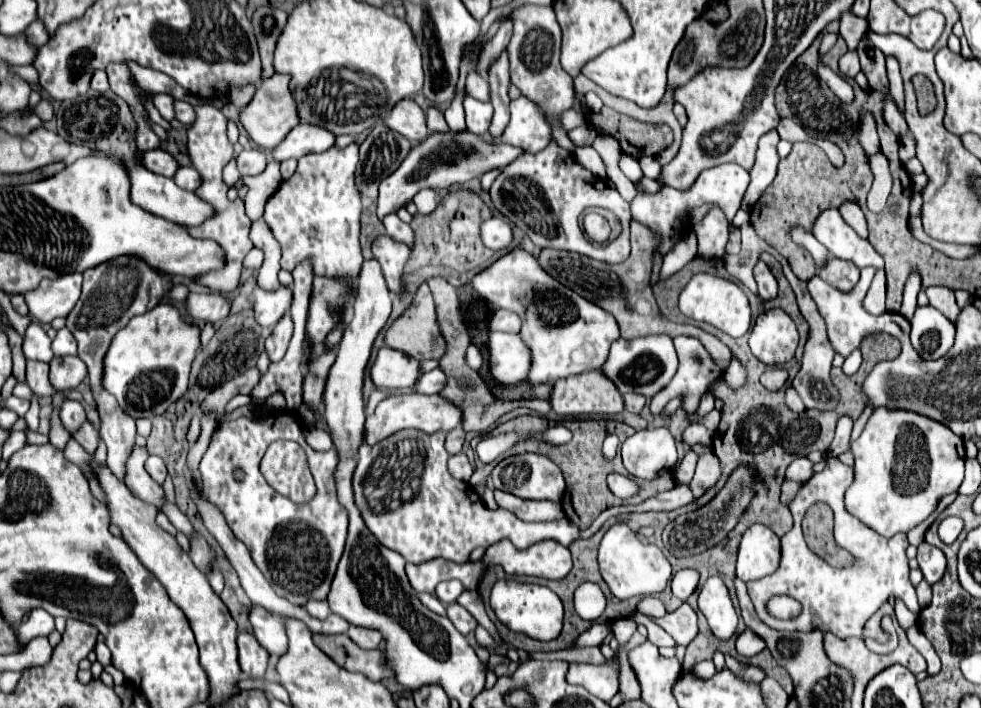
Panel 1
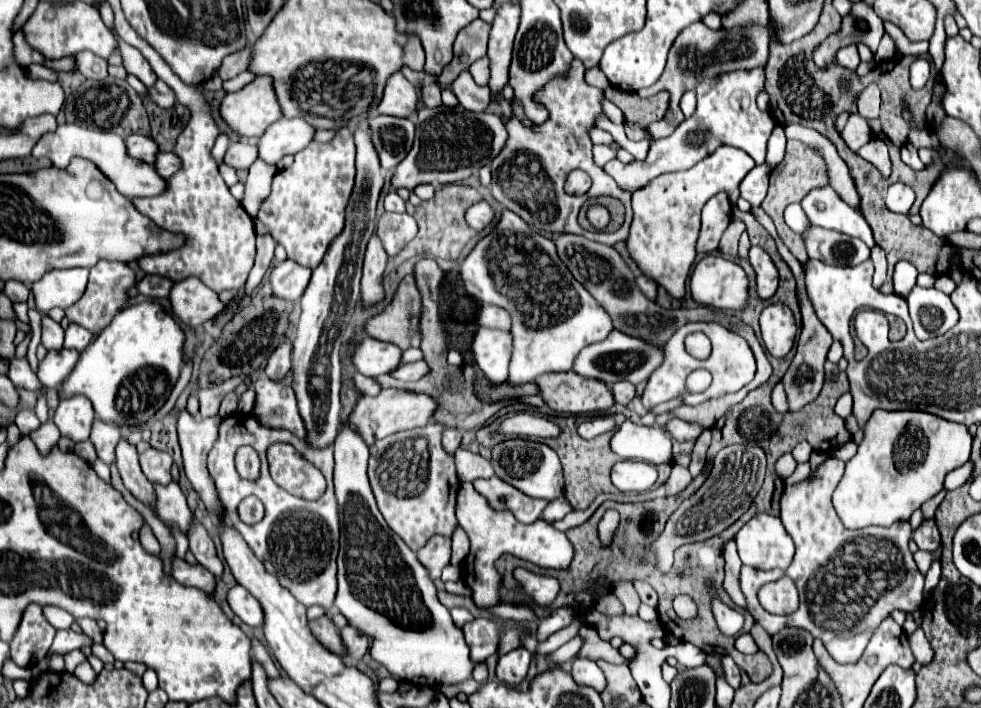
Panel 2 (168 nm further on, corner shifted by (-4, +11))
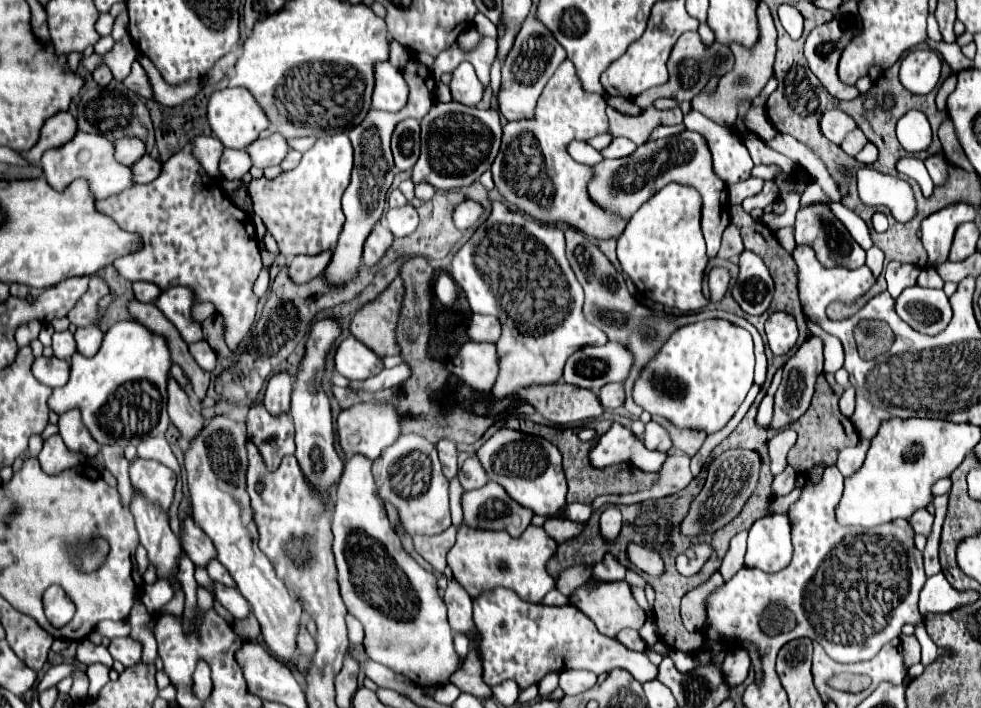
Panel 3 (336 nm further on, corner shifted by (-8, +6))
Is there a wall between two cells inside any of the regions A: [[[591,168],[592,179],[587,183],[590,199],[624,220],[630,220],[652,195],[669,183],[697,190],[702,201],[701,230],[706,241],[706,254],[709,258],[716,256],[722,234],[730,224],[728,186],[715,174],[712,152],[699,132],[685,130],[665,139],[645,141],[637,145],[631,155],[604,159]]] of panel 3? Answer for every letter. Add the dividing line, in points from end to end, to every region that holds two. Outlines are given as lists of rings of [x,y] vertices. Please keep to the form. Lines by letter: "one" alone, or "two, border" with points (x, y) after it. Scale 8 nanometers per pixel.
A: one

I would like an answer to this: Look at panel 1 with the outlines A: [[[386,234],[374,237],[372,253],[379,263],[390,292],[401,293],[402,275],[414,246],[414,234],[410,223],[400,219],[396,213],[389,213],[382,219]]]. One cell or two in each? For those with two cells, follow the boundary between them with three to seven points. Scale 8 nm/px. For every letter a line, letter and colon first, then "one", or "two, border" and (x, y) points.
A: two, border (386, 234), (400, 240), (411, 248)

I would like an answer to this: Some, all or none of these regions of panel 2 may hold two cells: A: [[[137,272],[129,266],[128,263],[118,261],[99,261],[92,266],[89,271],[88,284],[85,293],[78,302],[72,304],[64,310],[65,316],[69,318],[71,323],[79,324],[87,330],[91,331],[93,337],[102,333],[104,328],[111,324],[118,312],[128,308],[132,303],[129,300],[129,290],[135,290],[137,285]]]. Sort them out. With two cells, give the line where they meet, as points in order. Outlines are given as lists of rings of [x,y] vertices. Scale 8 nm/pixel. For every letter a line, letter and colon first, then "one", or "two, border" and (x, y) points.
A: one

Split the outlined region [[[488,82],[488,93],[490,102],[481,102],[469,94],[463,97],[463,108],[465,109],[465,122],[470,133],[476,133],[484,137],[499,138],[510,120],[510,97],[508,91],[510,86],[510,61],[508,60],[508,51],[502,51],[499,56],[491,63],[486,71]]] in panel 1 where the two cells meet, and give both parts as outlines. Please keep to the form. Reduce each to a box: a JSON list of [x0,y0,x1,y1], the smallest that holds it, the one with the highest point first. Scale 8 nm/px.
[[486,51,510,138],[463,94,494,137]]

